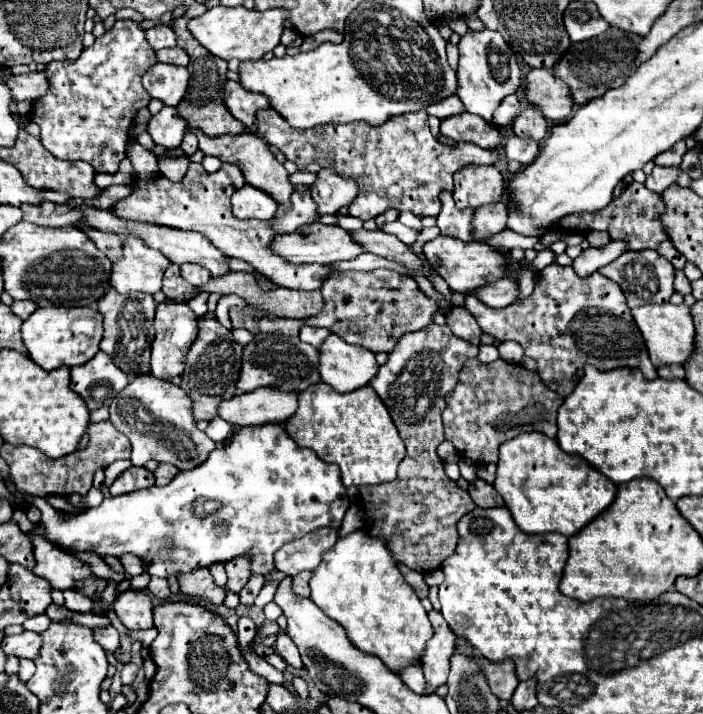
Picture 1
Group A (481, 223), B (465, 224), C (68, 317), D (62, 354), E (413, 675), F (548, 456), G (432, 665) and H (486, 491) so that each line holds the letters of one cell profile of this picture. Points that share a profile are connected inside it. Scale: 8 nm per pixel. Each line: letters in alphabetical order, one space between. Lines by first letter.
A
B
C D
E
F
G
H

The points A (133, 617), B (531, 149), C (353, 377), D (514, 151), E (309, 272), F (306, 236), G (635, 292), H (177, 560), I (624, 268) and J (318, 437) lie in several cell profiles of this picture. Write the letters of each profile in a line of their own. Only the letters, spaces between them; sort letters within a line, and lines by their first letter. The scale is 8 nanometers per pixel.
A
B D
C
E
F
G I
H
J

